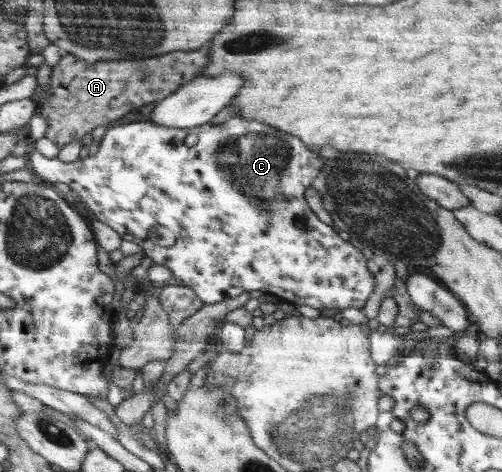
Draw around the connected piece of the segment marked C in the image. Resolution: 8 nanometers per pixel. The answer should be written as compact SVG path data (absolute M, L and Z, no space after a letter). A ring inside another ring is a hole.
M234 116L228 122L222 124L204 123L200 126L192 126L188 131L182 128L172 128L172 126L158 126L150 120L133 121L130 123L117 122L113 123L105 131L105 134L100 141L98 152L86 158L79 158L74 162L64 163L58 157L44 157L37 149L34 148L31 142L31 149L26 154L25 169L34 172L36 177L48 184L56 182L64 182L68 184L71 190L75 191L81 202L86 203L86 206L92 210L92 214L106 226L110 226L118 232L122 240L128 240L138 244L144 254L148 258L152 258L154 263L166 266L172 270L174 278L180 280L184 286L195 291L204 304L214 304L228 299L239 297L244 293L258 294L269 293L270 295L279 296L281 299L296 304L306 304L323 312L323 308L359 308L362 309L366 304L368 297L374 291L374 278L372 274L366 270L366 258L362 256L362 252L358 252L356 247L346 240L342 240L342 236L338 236L328 223L321 220L315 211L308 206L306 191L312 187L312 182L320 174L324 160L314 154L312 150L308 150L296 136L284 134L276 128L270 128L266 124L254 122L254 120L242 120L238 116ZM152 226L166 226L176 237L176 242L173 246L162 247L156 245L148 238L148 232Z

